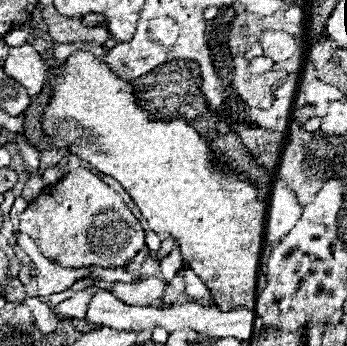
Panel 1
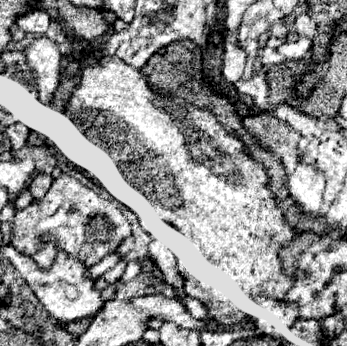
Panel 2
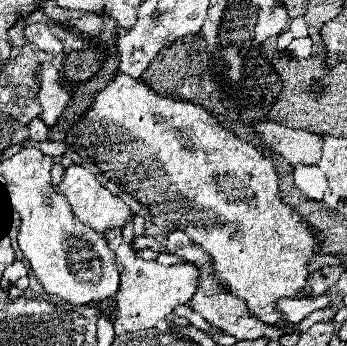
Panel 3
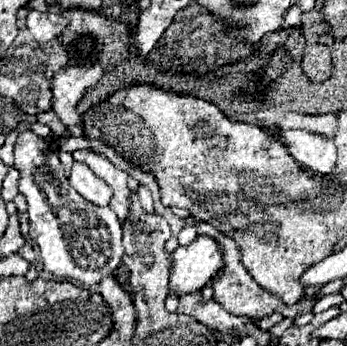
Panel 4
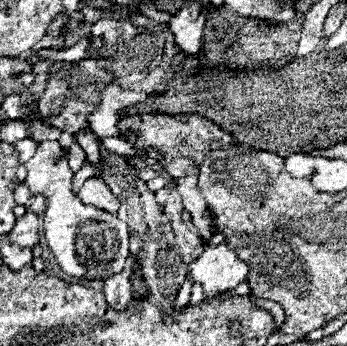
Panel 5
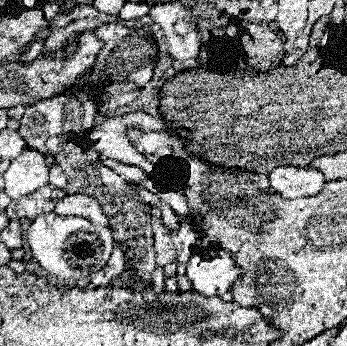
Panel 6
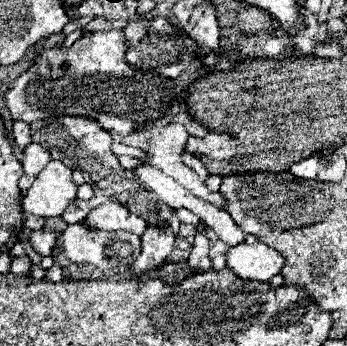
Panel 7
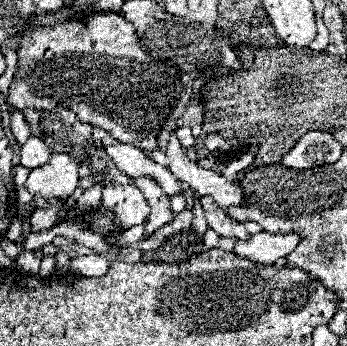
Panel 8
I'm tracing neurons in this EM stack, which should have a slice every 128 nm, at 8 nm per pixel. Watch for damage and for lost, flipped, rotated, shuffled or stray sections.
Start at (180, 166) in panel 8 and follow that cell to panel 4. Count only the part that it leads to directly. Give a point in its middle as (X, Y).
(68, 84)

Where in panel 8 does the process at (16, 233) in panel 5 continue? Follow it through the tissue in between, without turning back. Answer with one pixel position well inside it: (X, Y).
(42, 220)

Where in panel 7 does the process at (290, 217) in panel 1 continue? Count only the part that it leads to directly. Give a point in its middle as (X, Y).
(328, 167)

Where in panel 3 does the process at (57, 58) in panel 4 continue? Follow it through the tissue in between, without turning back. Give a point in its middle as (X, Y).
(13, 89)

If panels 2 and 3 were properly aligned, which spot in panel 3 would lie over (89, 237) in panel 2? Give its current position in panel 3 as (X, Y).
(94, 230)

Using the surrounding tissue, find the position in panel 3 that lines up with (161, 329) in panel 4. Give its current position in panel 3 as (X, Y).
(155, 345)

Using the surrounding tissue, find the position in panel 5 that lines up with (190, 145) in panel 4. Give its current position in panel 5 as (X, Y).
(203, 164)

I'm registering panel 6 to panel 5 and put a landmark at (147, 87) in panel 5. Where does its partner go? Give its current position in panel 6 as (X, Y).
(124, 97)

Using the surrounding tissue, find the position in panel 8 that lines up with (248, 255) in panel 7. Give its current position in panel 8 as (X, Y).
(239, 244)

